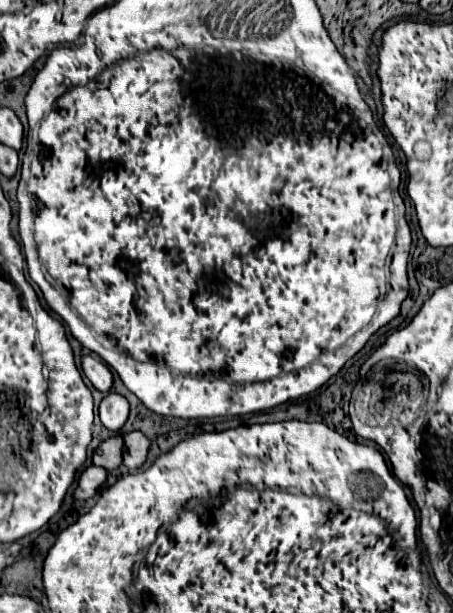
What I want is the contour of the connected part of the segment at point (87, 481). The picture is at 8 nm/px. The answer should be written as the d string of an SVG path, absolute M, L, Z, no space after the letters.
M88 467L80 473L78 487L74 489L74 499L90 499L96 495L100 485L106 481L106 471L102 467Z

